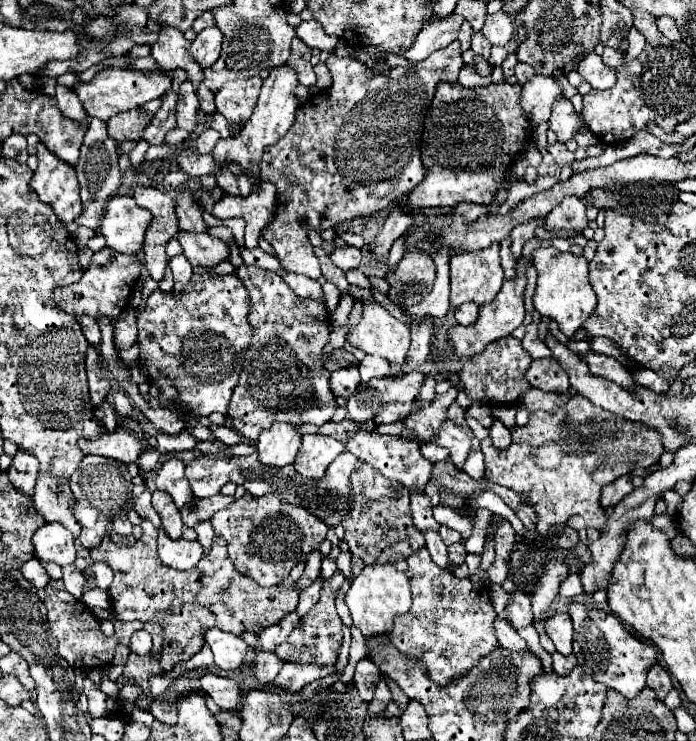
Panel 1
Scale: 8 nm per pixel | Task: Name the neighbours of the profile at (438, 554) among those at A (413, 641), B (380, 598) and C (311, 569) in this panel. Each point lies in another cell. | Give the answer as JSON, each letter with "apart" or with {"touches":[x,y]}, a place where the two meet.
{"A":{"touches":[435,563]},"B":"apart","C":"apart"}

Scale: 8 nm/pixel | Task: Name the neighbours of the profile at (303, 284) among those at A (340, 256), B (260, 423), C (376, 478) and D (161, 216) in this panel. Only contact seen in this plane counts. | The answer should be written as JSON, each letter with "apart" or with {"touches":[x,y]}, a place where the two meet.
{"A":"apart","B":{"touches":[297,293]},"C":"apart","D":"apart"}

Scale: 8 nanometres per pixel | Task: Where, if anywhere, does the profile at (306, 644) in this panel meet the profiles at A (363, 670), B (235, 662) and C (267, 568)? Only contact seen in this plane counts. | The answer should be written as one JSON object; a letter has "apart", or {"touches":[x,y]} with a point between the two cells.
{"A":"apart","B":"apart","C":"apart"}

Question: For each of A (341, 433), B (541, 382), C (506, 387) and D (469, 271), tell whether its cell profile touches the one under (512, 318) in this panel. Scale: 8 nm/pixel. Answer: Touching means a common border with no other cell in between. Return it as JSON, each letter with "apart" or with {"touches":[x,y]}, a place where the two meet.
{"A":"apart","B":"apart","C":{"touches":[485,347]},"D":{"touches":[496,294]}}

